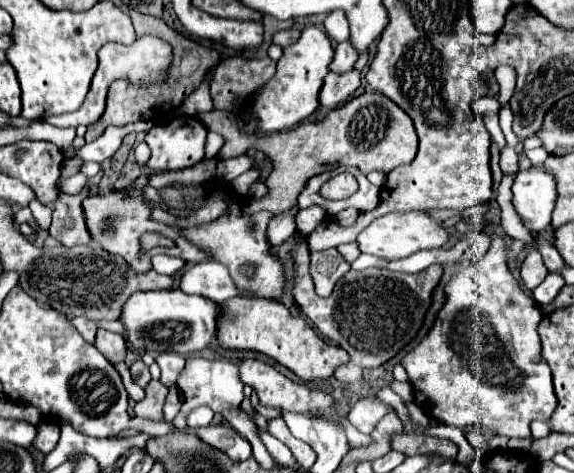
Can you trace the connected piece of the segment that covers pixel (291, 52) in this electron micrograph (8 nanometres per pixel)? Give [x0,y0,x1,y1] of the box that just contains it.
[250,26,332,134]

